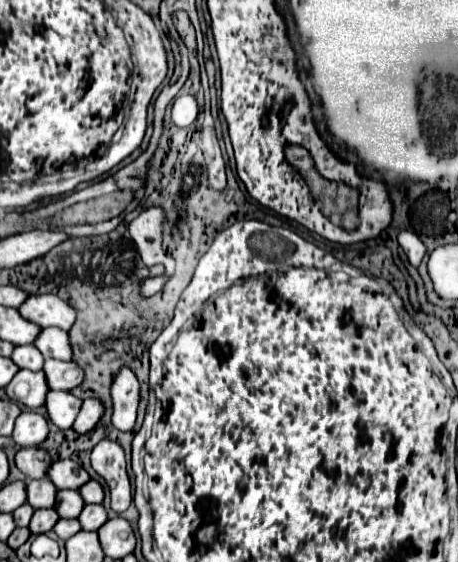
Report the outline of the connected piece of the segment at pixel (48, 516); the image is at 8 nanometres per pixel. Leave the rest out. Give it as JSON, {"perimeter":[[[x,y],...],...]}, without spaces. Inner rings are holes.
{"perimeter":[[[48,508],[48,510],[36,510],[30,518],[30,524],[28,524],[28,530],[38,536],[38,534],[46,534],[52,530],[52,526],[58,522],[58,514]]]}

